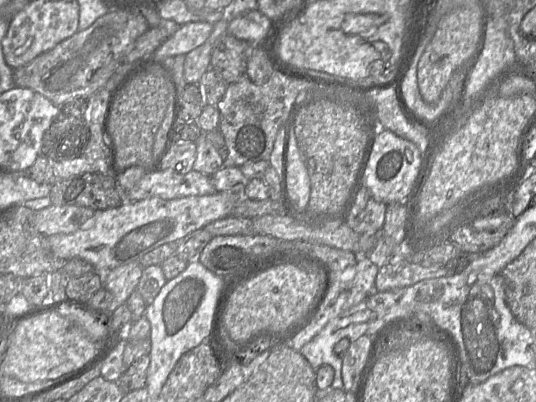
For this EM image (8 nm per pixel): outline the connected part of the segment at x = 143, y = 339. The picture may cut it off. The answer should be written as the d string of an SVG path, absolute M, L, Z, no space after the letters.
M145 315L126 328L124 337L128 342L123 353L126 371L136 360L150 353L150 323Z

